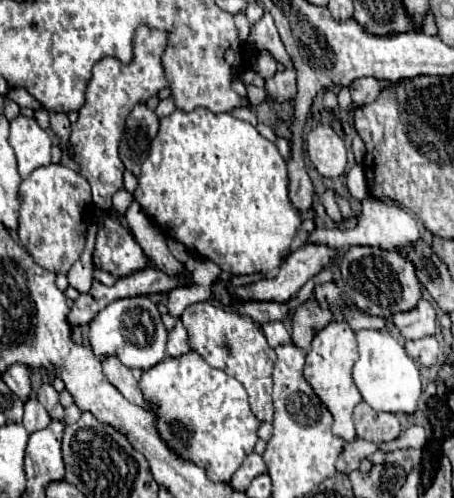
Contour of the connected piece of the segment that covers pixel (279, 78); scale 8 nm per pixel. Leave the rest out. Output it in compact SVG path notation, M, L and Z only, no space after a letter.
M285 69L283 73L275 73L271 79L267 79L265 89L267 93L275 99L275 101L287 101L291 97L295 97L295 87L297 87L297 79L295 79L295 69Z

